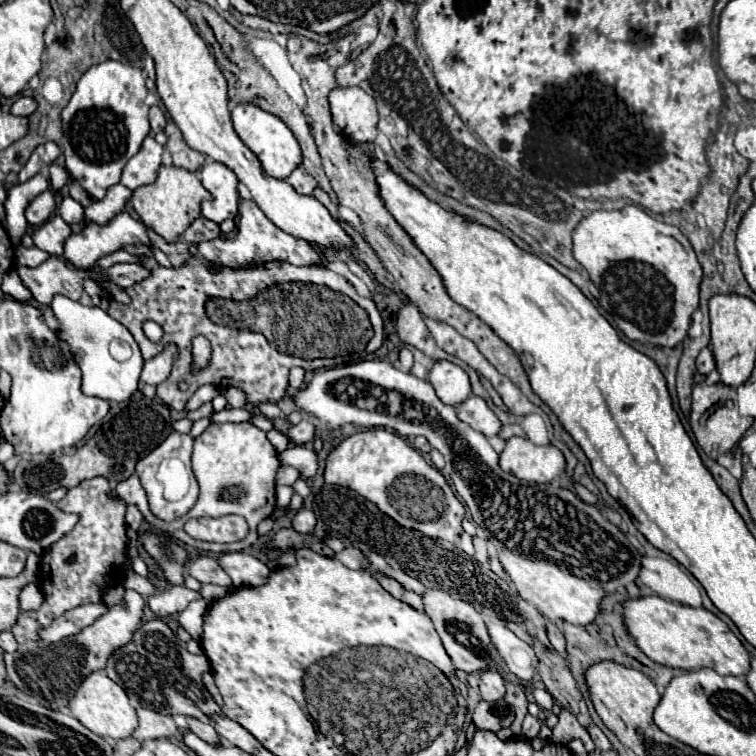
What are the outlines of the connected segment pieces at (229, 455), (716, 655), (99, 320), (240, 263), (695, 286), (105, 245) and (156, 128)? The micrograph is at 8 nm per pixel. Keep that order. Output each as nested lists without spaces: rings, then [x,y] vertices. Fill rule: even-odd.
[[[226,422],[226,424],[212,424],[194,442],[192,470],[194,470],[194,476],[196,476],[196,480],[200,484],[200,498],[186,516],[182,516],[178,520],[172,520],[172,522],[158,520],[148,508],[148,498],[146,498],[146,492],[144,492],[142,484],[134,484],[134,476],[120,482],[116,486],[116,490],[118,490],[118,494],[120,494],[120,498],[124,502],[136,504],[140,508],[140,512],[144,514],[144,518],[152,526],[156,526],[156,528],[160,528],[164,532],[170,532],[172,536],[176,536],[178,540],[182,540],[182,542],[186,542],[190,546],[196,546],[200,550],[210,550],[210,552],[242,552],[242,550],[250,548],[258,540],[256,526],[264,518],[268,518],[276,508],[276,472],[278,472],[278,468],[280,468],[280,458],[278,458],[276,448],[266,438],[266,432],[262,432],[260,428],[256,428],[250,422],[246,422],[246,424]],[[234,486],[244,490],[244,496],[240,496],[238,502],[228,502],[228,500],[218,498],[218,494],[222,490],[234,488]],[[226,514],[238,514],[248,522],[250,530],[248,530],[246,538],[242,538],[238,542],[230,542],[230,544],[214,544],[214,542],[194,540],[184,532],[184,524],[190,518],[220,518],[220,516],[226,516]]]
[[[658,596],[628,600],[622,604],[624,622],[640,650],[654,662],[670,668],[714,668],[718,674],[742,676],[750,670],[750,654],[736,634],[706,608],[692,608]]]
[[[54,296],[50,308],[60,322],[56,330],[58,338],[70,346],[70,352],[82,370],[82,392],[110,402],[128,400],[138,388],[144,362],[132,334],[98,306],[84,306],[66,296]]]
[[[254,200],[240,202],[240,220],[238,220],[234,236],[224,236],[224,238],[214,238],[214,240],[202,242],[202,244],[198,244],[198,252],[214,266],[224,266],[224,268],[246,268],[246,264],[262,266],[272,260],[286,260],[294,266],[312,266],[322,260],[320,252],[314,244],[282,232],[276,224],[272,224],[264,216],[264,212],[254,204]]]
[[[628,204],[620,210],[596,210],[588,216],[584,216],[578,226],[574,228],[572,232],[572,240],[574,240],[574,258],[586,268],[590,280],[596,284],[596,288],[600,290],[600,306],[614,318],[614,322],[618,324],[618,328],[632,340],[638,340],[638,342],[650,342],[652,346],[668,346],[668,348],[674,348],[676,344],[680,344],[686,336],[688,336],[688,326],[690,326],[690,316],[692,312],[698,308],[698,290],[700,290],[700,278],[702,278],[702,268],[698,264],[698,258],[692,250],[692,244],[688,242],[688,238],[676,228],[676,226],[670,226],[666,222],[660,222],[660,220],[654,220],[652,216],[648,216],[642,208],[634,206],[634,204]]]
[[[120,212],[116,214],[108,224],[96,224],[96,222],[86,222],[84,228],[78,232],[78,234],[72,234],[66,242],[64,242],[64,260],[74,264],[76,268],[80,270],[94,270],[96,268],[96,262],[102,258],[102,256],[108,256],[116,250],[120,250],[122,246],[128,246],[128,244],[140,244],[140,246],[150,246],[150,240],[148,240],[148,234],[144,232],[144,224],[142,222],[136,222],[134,218],[130,218],[126,212]]]
[[[152,106],[152,108],[150,108],[150,116],[148,116],[148,120],[150,120],[150,126],[152,126],[152,132],[154,132],[154,134],[162,132],[164,126],[166,126],[164,112],[162,112],[158,106]]]

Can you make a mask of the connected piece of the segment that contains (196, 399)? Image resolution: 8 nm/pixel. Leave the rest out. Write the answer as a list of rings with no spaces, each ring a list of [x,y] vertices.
[[[212,384],[200,386],[200,388],[194,392],[194,396],[188,400],[188,404],[186,404],[186,410],[196,410],[196,408],[200,408],[202,404],[206,404],[206,402],[212,402],[212,400],[214,400],[218,394],[220,394],[220,392],[218,392],[218,388],[214,388]]]

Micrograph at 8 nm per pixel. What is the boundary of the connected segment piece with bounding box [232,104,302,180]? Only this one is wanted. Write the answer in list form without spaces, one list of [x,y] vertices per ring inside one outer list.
[[[238,104],[232,110],[232,120],[234,120],[234,130],[240,136],[240,140],[258,156],[262,162],[262,168],[266,170],[268,176],[286,180],[290,172],[294,172],[302,164],[302,150],[290,128],[274,114],[264,112],[262,108],[254,104]]]

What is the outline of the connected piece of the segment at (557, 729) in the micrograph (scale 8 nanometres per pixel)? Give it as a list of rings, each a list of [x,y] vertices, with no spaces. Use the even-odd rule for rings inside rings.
[[[562,710],[558,718],[560,718],[560,720],[558,720],[558,724],[554,726],[554,730],[552,730],[552,732],[554,732],[552,740],[554,740],[554,742],[566,744],[566,742],[572,740],[572,738],[580,738],[580,740],[584,742],[584,746],[586,746],[588,752],[594,752],[594,750],[596,750],[590,734],[578,724],[578,720],[576,720],[574,714],[570,714],[568,710]]]

